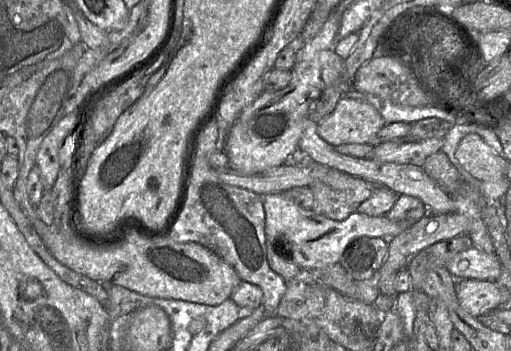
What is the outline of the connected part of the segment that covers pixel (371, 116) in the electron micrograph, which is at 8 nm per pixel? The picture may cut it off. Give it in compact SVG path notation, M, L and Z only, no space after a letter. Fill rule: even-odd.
M345 93L334 110L317 126L319 136L336 147L341 144L377 144L377 134L385 122L368 101Z

